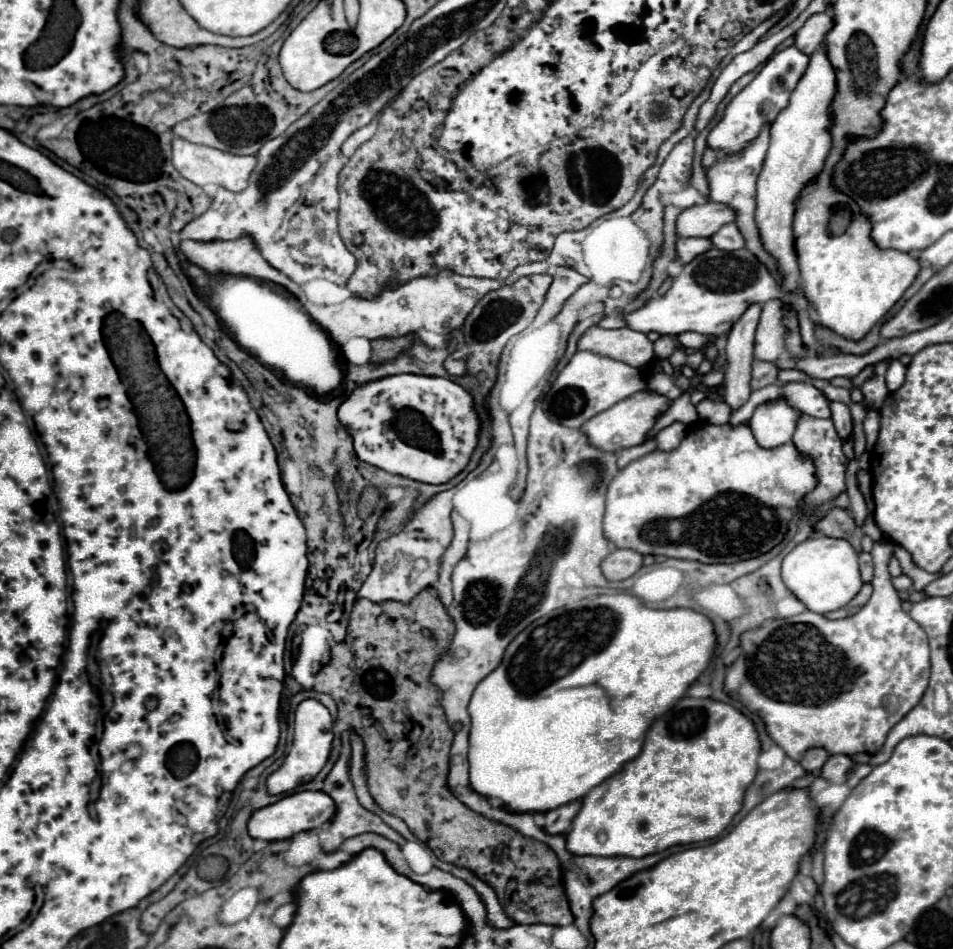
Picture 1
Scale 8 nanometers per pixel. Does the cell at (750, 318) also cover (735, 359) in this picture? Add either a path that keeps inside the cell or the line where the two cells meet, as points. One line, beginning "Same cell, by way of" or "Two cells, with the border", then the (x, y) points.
Same cell, by way of (737, 331)

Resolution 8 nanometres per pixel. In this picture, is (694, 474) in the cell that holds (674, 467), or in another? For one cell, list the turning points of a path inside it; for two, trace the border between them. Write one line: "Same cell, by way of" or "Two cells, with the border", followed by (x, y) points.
Same cell, by way of (691, 476)

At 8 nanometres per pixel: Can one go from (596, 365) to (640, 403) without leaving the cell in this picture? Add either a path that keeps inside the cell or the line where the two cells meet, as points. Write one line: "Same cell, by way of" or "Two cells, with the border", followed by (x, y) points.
Two cells, with the border (579, 428), (586, 421), (598, 415), (598, 413), (602, 413), (602, 411), (610, 409), (616, 403), (647, 389)

